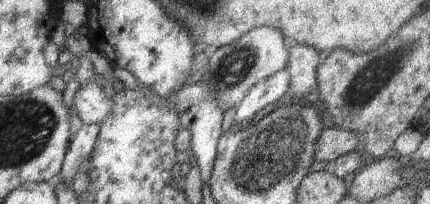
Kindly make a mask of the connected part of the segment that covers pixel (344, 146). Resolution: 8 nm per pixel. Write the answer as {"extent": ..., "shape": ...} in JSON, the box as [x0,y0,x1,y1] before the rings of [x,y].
{"extent":[315,127,359,162],"shape":[[[338,127],[324,128],[319,139],[315,160],[333,162],[359,149],[359,135]]]}

